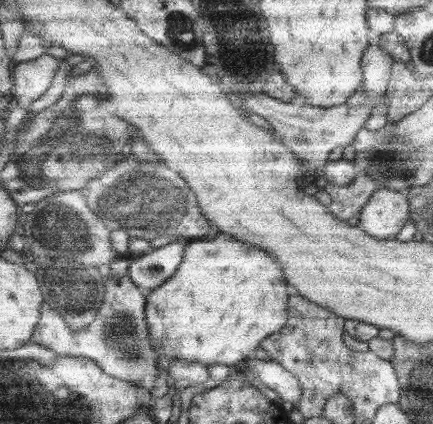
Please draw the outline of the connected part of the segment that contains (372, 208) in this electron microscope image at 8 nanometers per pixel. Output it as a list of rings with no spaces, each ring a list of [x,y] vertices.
[[[374,191],[368,203],[358,213],[358,227],[378,239],[378,241],[394,241],[398,231],[408,219],[408,201],[400,193],[394,191]]]

